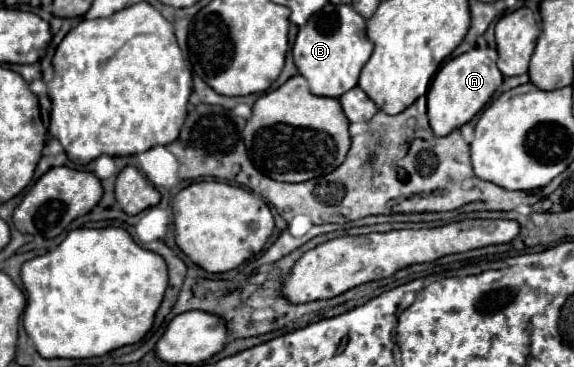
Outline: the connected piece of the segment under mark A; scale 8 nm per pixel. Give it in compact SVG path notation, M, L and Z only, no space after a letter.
M491 47L483 49L471 49L459 57L449 59L435 75L430 84L426 96L427 121L435 135L449 135L451 131L459 129L467 121L471 121L485 103L495 95L495 91L501 87L503 75L497 69L497 51Z

